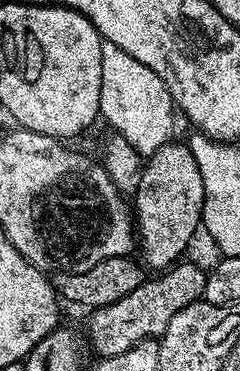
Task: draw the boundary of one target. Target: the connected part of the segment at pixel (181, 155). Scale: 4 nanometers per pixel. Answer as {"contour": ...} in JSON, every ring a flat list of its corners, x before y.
{"contour":[[166,141,147,158,134,199,138,235,142,237,143,260,149,268,169,268,183,255,196,229,199,230,204,210,205,186,193,151,185,142]]}

